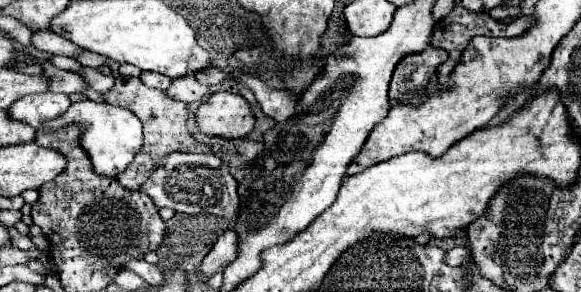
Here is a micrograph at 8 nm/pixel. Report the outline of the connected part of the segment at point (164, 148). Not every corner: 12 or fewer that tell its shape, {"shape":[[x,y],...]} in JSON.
{"shape":[[119,75],[103,93],[143,123],[143,147],[123,187],[139,189],[153,161],[173,151],[209,153],[187,133],[187,105]]}

